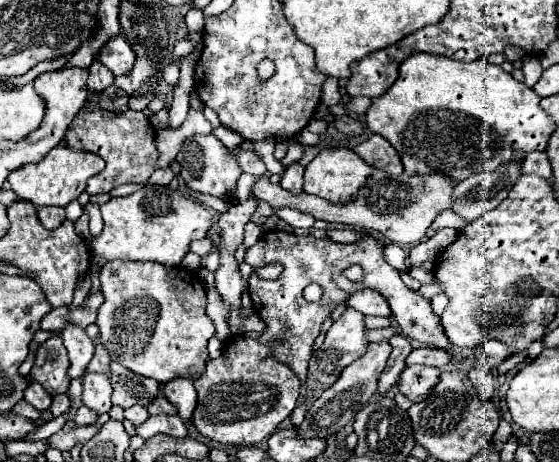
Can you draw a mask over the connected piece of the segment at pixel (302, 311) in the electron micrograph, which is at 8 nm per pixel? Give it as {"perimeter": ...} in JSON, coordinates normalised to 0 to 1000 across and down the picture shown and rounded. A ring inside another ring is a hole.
{"perimeter":[[[490,496],[490,500],[479,500],[476,509],[469,509],[458,530],[440,539],[436,565],[444,574],[451,574],[451,582],[454,582],[447,595],[451,660],[454,660],[454,673],[476,699],[476,712],[462,729],[462,738],[479,747],[490,760],[490,773],[497,781],[508,781],[512,790],[519,790],[519,799],[540,825],[540,833],[551,820],[551,777],[558,768],[558,747],[562,747],[562,734],[569,729],[569,716],[572,716],[580,690],[590,686],[590,677],[597,673],[597,665],[605,656],[615,656],[630,634],[655,626],[655,621],[673,626],[694,652],[694,660],[701,669],[701,690],[708,695],[708,703],[716,708],[716,716],[726,729],[733,729],[741,738],[755,738],[780,755],[794,755],[794,760],[809,764],[812,777],[826,777],[812,760],[812,747],[801,738],[794,708],[787,699],[787,686],[773,673],[769,652],[762,652],[748,630],[737,630],[733,621],[726,621],[726,613],[716,604],[716,591],[687,565],[687,552],[683,552],[687,535],[680,530],[680,522],[673,513],[665,513],[662,504],[655,504],[655,509],[658,513],[640,526],[612,530],[612,526],[580,522],[580,517],[565,517],[565,513],[533,513],[526,504]],[[483,569],[497,569],[508,578],[501,600],[497,604],[462,600],[458,582],[476,578]],[[626,574],[644,574],[651,582],[644,613],[623,608],[612,595],[612,587]],[[555,613],[569,613],[580,626],[580,639],[569,656],[551,656],[540,643],[544,621]]]}

